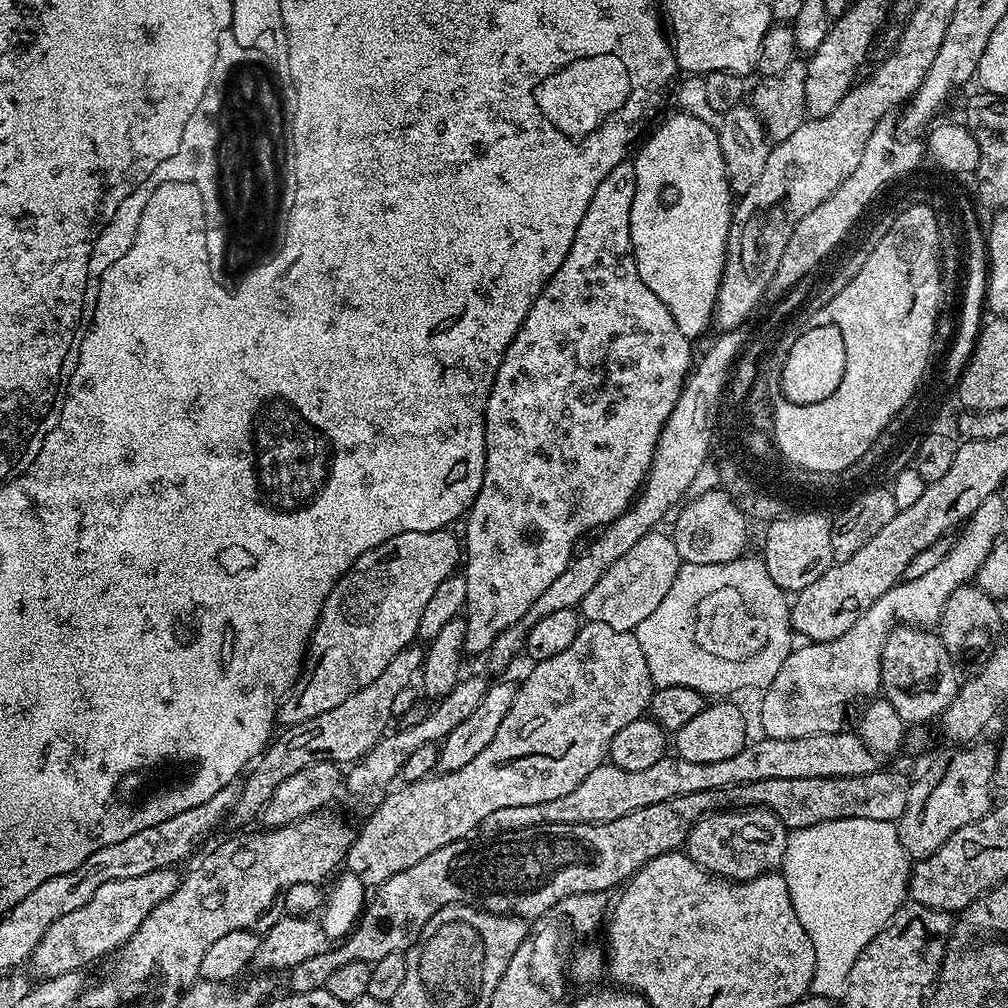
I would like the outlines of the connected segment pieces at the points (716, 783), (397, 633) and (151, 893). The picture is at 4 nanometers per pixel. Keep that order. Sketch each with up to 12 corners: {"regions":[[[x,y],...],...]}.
{"regions":[[[852,730],[748,742],[720,762],[599,764],[570,794],[506,806],[488,834],[601,824],[682,794],[874,771]],[[448,530],[401,531],[330,590],[278,705],[301,724],[417,639],[462,560]],[[176,868],[106,882],[50,922],[31,975],[113,953],[180,884]]]}

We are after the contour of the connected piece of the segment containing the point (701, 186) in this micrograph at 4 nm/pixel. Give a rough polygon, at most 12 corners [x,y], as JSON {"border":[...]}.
{"border":[[677,111],[635,153],[638,274],[697,338],[734,193],[716,129]]}

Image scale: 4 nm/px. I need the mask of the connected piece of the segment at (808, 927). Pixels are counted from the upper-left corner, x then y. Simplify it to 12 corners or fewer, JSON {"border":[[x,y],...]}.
{"border":[[895,823],[789,831],[782,875],[812,988],[848,989],[905,903]]}

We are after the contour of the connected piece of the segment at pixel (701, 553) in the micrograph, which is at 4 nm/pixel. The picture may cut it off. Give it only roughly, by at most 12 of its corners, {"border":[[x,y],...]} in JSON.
{"border":[[727,492],[687,501],[670,535],[683,563],[745,555],[750,520]]}

